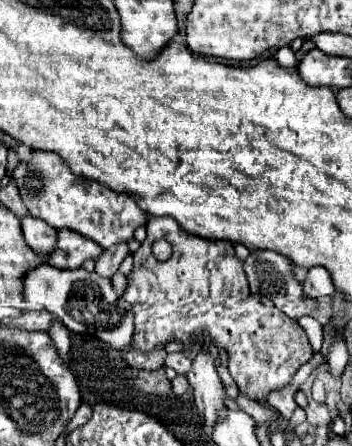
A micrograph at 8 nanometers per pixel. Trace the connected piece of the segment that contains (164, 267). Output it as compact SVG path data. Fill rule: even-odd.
M151 217L147 221L147 239L133 253L133 257L135 265L127 275L127 289L121 295L121 301L127 301L133 309L133 349L149 353L151 349L163 349L171 341L181 341L185 349L193 349L195 335L209 333L211 343L229 355L229 373L235 379L239 391L263 405L267 405L271 391L289 385L297 369L311 361L313 347L309 345L303 327L299 327L297 321L281 313L277 307L265 307L259 303L259 299L253 299L249 293L247 277L243 273L243 261L235 255L235 247L231 243L207 241L203 237L183 233L183 229L179 229L177 221L171 217ZM157 239L165 239L173 247L173 255L167 261L157 261L151 251L151 245Z

